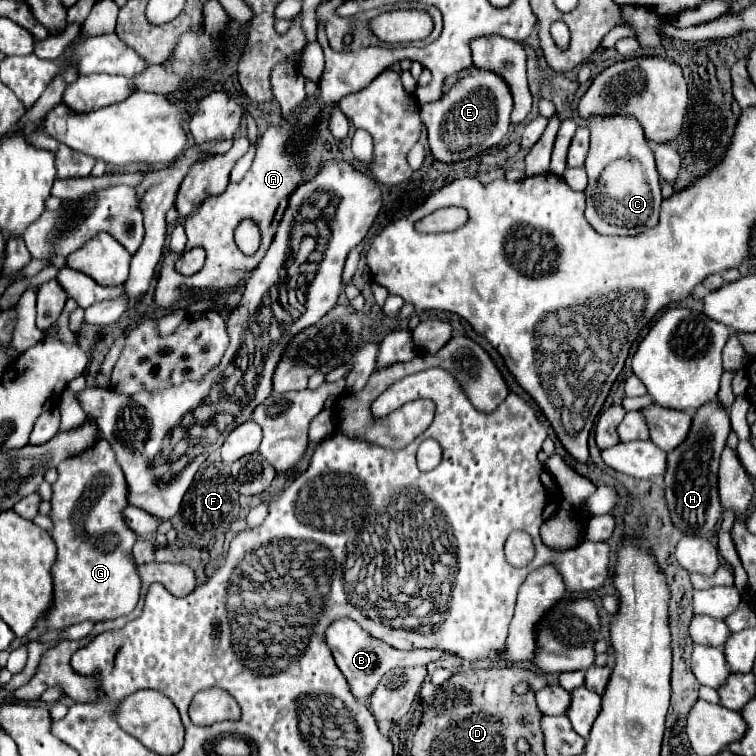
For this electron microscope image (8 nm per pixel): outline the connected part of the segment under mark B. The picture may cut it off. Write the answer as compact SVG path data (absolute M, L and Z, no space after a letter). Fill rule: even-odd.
M338 619L326 629L326 643L332 649L332 655L336 659L338 669L346 677L352 695L358 701L364 701L372 695L376 685L380 683L382 675L390 671L392 667L412 667L412 665L428 665L438 659L448 657L448 653L438 649L416 649L416 651L396 651L392 647L386 647L386 643L378 643L374 637L370 637L356 621L352 619Z

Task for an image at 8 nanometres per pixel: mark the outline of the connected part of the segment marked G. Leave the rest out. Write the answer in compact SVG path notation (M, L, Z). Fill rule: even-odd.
M104 439L58 467L50 505L52 529L48 533L58 547L58 557L52 565L52 607L48 607L40 621L48 629L62 631L82 621L100 623L128 615L136 607L140 593L140 579L132 557L136 535L122 521L126 481L112 447Z

